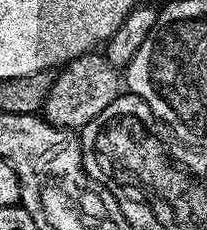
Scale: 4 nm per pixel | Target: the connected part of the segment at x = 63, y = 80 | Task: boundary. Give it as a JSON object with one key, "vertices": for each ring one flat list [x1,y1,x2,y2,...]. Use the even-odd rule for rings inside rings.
{"vertices":[[102,53,83,54,71,59,56,73,55,83,49,90,41,114,49,124,57,128,79,132,97,116,101,116,101,112,105,112,105,108,109,108,109,104,113,104,120,93,120,71]]}

